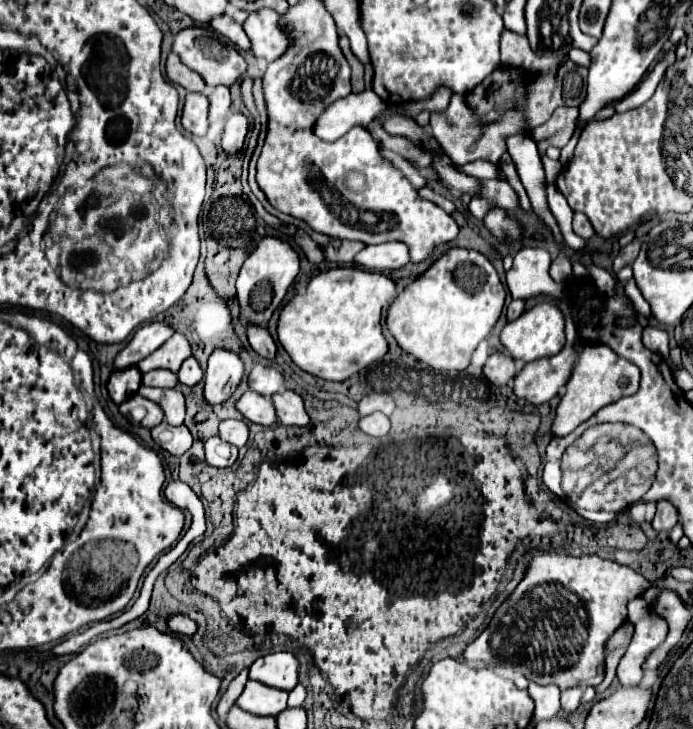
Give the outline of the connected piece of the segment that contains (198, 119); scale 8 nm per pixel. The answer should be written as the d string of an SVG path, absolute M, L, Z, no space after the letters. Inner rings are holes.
M188 93L182 109L184 131L204 137L208 131L208 99L202 93Z

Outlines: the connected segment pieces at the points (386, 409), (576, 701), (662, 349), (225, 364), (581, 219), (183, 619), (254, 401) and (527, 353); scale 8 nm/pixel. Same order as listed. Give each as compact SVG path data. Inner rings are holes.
M370 393L358 401L358 415L360 417L370 415L374 411L382 411L384 415L390 415L394 409L396 409L396 405L394 405L392 397L384 395L384 393Z
M580 687L562 691L562 711L564 713L574 713L580 705L580 699L582 699L582 689Z
M646 327L644 329L644 335L642 335L642 341L644 345L654 351L654 353L660 353L664 359L668 359L668 335L664 329L658 329L658 327Z
M216 349L210 355L206 373L202 377L204 399L210 405L226 401L238 387L242 373L244 373L244 365L236 353L226 351L226 349Z
M574 213L572 227L574 227L574 233L580 235L580 237L590 239L594 235L594 229L592 229L592 225L590 225L590 221L588 221L588 217L584 213Z
M176 613L176 615L168 615L168 627L170 627L170 631L174 631L174 633L182 633L182 635L192 635L194 631L196 631L196 623L190 619L190 617L186 617L186 615L180 615L180 613Z
M250 389L234 403L234 407L246 421L266 425L266 427L276 423L276 411L272 401L268 401L268 397L262 397Z
M542 301L542 303L534 305L530 311L524 311L516 321L510 321L502 329L500 341L506 347L506 351L518 361L536 361L540 357L552 357L552 355L560 353L560 349L566 343L564 317L556 309L556 305L552 305L548 301Z

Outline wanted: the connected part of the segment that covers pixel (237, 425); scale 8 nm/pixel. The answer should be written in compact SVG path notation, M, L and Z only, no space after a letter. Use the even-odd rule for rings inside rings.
M226 419L218 427L218 437L230 445L236 445L238 449L246 445L248 441L248 427L242 419Z

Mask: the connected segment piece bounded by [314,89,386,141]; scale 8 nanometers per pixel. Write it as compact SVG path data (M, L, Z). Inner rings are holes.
M364 89L364 93L350 93L328 105L328 109L316 117L314 133L324 141L336 141L356 125L368 127L368 123L384 109L384 101L380 101L374 91Z

